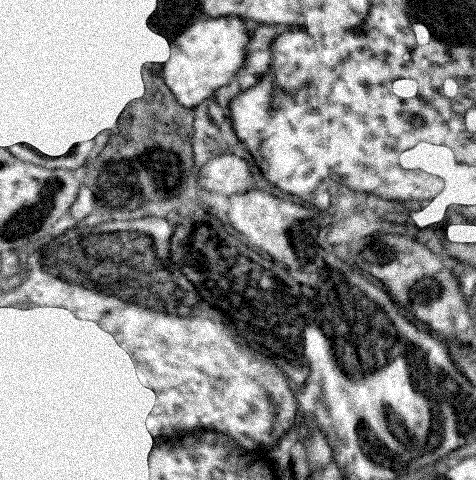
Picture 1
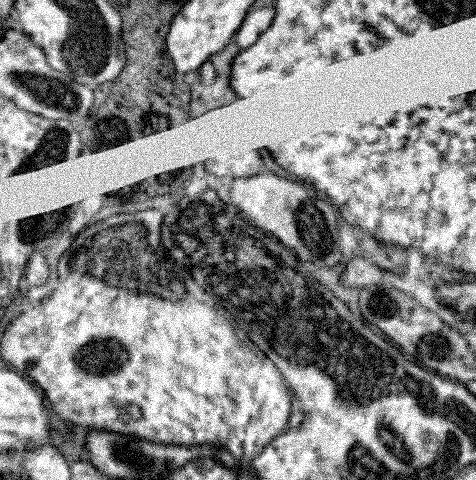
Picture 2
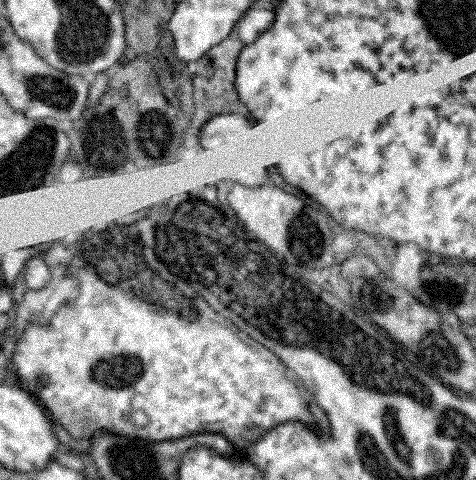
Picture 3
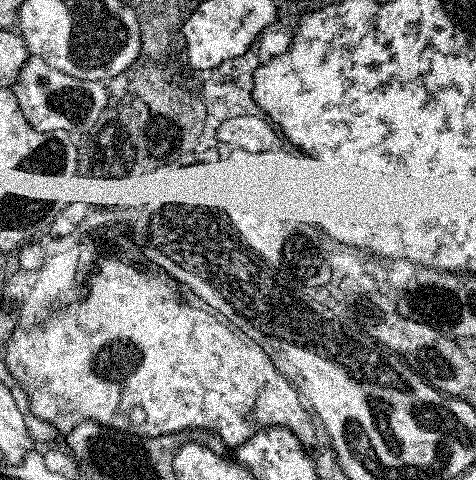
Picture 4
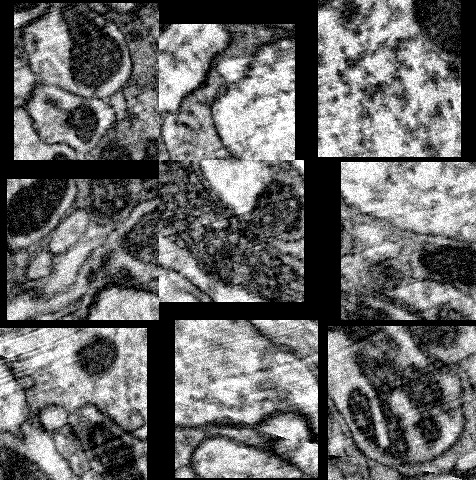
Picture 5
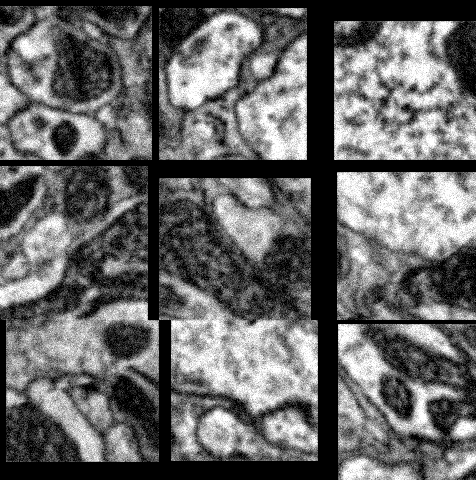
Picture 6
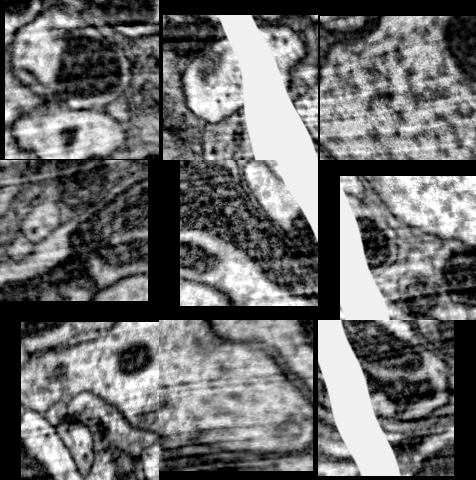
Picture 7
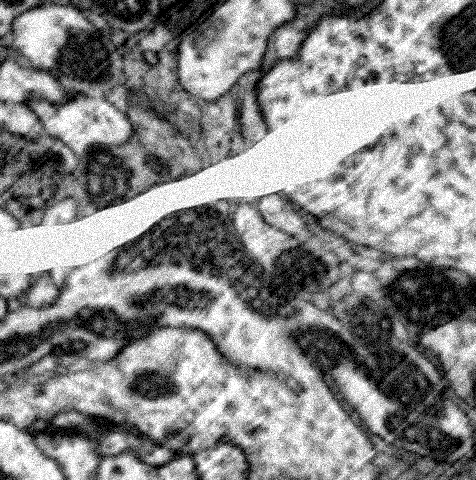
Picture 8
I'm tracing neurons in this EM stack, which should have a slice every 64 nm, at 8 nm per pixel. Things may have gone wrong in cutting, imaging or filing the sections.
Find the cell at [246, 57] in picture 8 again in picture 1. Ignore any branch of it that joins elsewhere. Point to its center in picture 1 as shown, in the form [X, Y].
[208, 54]

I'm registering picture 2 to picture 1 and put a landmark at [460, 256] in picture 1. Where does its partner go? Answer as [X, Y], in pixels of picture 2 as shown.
[456, 314]

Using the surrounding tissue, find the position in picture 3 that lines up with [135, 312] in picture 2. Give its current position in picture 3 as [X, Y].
[151, 330]

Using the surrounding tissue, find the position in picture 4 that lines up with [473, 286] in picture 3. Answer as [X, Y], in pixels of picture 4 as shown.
[466, 300]

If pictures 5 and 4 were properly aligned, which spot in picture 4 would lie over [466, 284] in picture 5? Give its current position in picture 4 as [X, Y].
[446, 328]

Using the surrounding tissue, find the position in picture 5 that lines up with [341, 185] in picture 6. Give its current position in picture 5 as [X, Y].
[353, 169]

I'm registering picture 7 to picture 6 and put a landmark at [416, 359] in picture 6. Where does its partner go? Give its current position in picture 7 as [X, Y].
[378, 349]

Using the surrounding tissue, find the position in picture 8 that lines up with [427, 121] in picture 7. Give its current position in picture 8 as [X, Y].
[417, 136]

